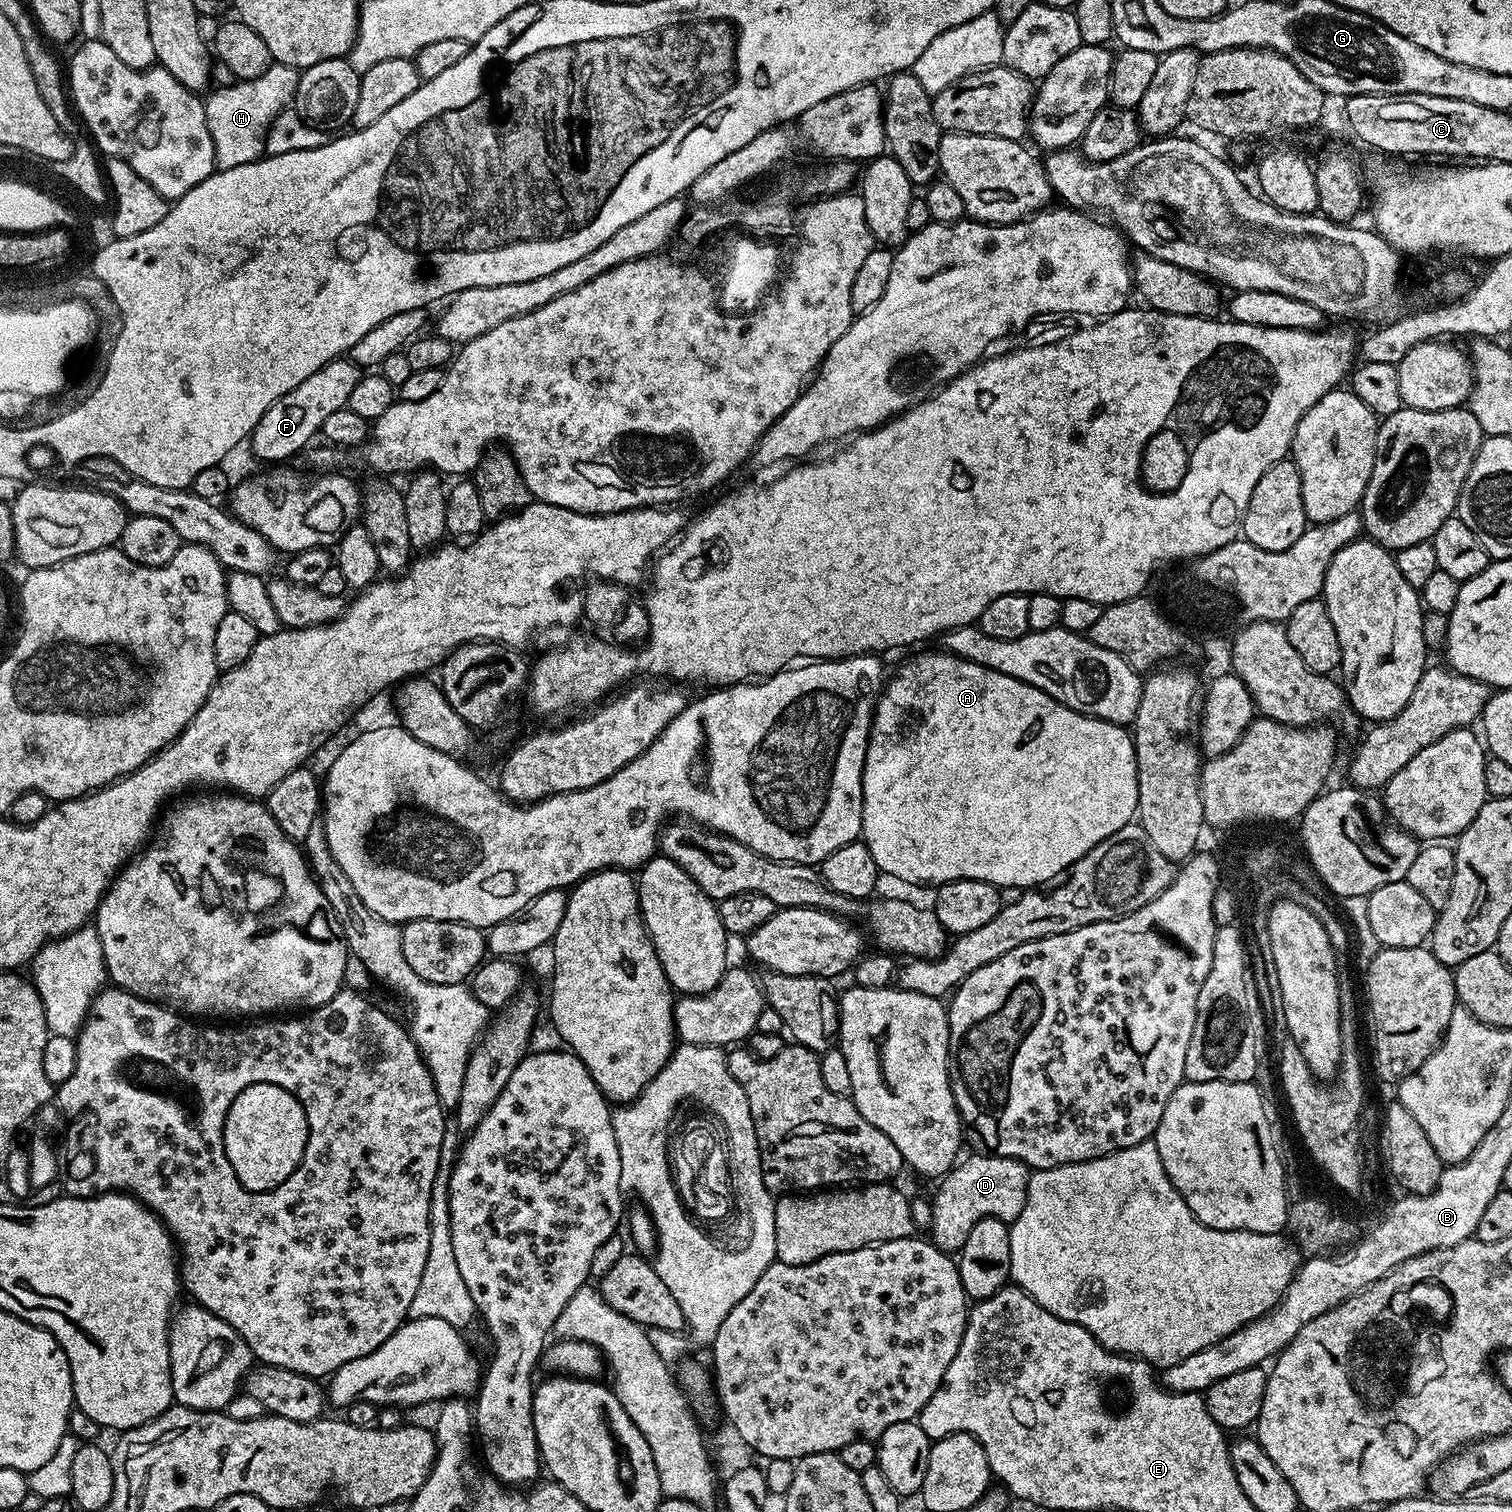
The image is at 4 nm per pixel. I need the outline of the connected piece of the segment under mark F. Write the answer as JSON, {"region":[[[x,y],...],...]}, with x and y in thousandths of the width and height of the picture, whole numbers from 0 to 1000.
{"region":[[[232,237],[219,238],[213,242],[213,245],[208,245],[202,253],[197,253],[192,261],[187,261],[187,263],[173,274],[173,279],[171,279],[165,289],[167,300],[172,304],[180,304],[177,306],[192,305],[190,304],[195,299],[200,298],[201,296],[203,297],[207,293],[206,291],[214,284],[217,274],[230,269],[231,260],[234,255],[237,255],[239,248],[239,245]]]}

